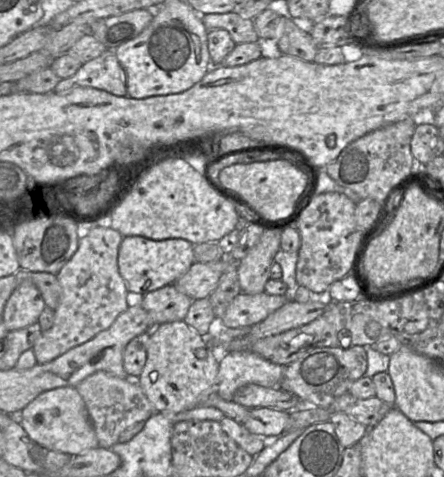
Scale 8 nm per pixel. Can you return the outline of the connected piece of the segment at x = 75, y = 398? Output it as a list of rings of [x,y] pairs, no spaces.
[[[59,387],[41,393],[17,418],[32,440],[52,451],[75,456],[99,447],[85,402],[75,387]]]

